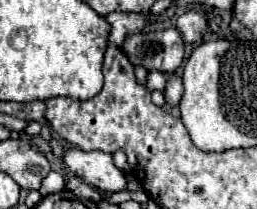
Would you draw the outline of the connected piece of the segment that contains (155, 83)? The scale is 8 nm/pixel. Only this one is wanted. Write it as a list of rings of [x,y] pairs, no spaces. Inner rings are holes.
[[[149,72],[147,76],[147,90],[153,92],[153,90],[163,90],[165,86],[165,76],[161,72]]]

